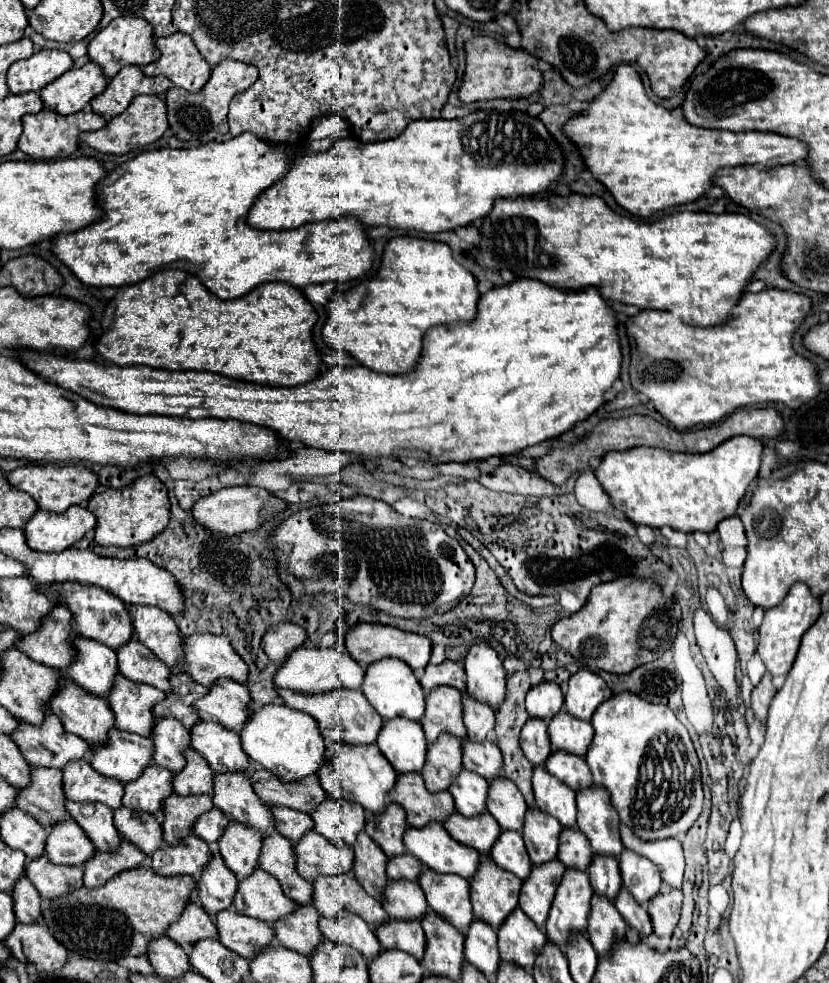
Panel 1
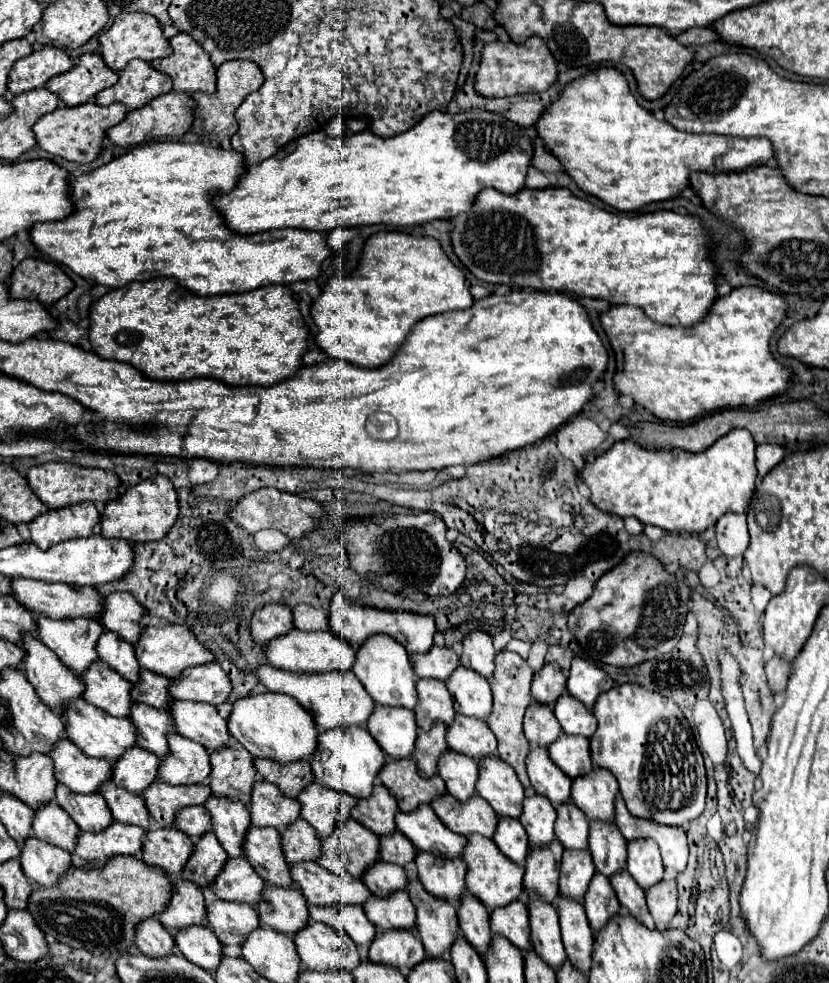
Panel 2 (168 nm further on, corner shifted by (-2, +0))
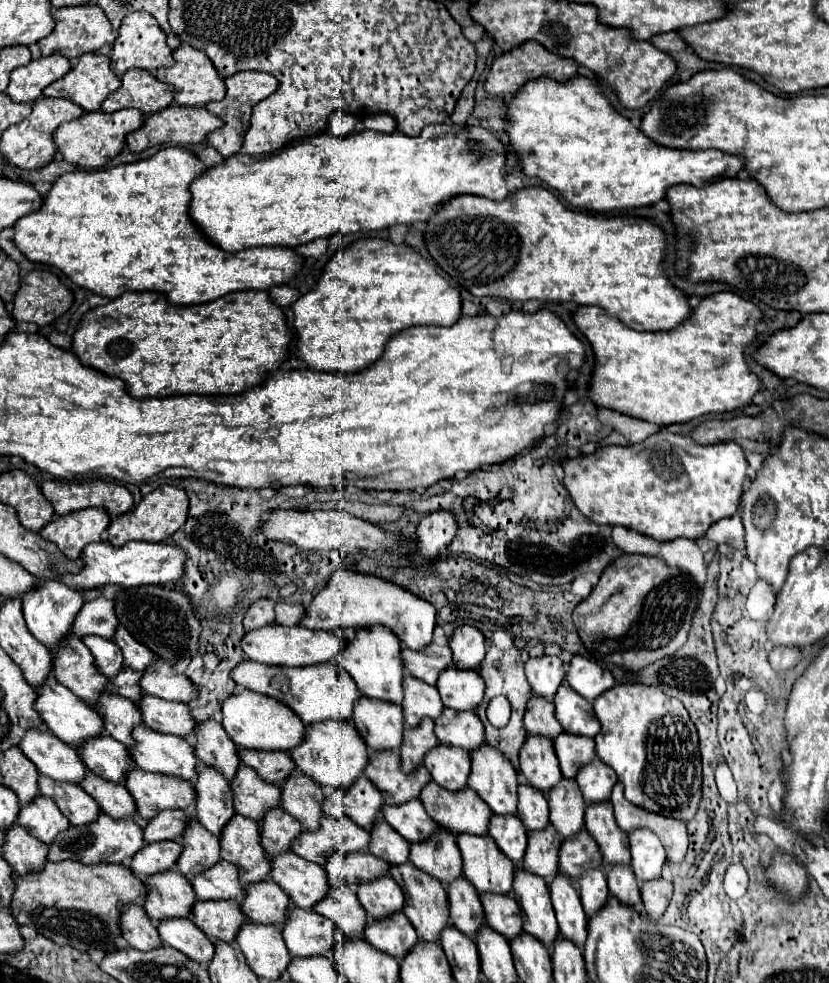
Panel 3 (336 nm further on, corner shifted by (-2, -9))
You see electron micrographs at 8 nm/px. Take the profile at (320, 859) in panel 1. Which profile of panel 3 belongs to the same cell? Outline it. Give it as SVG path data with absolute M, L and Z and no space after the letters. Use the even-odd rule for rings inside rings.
M273 807L261 819L261 847L267 855L289 851L291 841L301 833L299 821L291 817L285 809Z

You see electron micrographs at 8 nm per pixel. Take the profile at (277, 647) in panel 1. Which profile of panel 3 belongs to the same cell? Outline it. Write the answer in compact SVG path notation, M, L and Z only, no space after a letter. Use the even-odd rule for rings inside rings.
M257 599L255 603L251 603L243 615L243 629L259 629L263 625L269 625L271 621L275 621L275 611L273 611L275 601L273 599Z

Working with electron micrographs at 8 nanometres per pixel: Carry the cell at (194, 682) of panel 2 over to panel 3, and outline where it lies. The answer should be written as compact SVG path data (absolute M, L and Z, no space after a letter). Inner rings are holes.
M161 659L143 671L139 685L143 693L169 699L169 701L187 703L197 697L197 687L185 675L175 673L173 667Z

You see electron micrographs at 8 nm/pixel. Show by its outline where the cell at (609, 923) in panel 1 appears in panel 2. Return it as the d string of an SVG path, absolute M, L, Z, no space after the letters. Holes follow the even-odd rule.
M599 872L591 880L591 888L589 888L587 896L583 898L583 906L585 906L587 918L589 918L589 926L595 934L619 912L619 902L617 902L615 892L613 892L609 880L603 878Z

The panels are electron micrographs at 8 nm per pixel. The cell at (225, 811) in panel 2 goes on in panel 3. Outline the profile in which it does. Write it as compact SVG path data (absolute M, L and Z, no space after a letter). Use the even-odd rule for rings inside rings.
M197 765L197 783L195 783L197 821L213 835L221 835L223 825L233 815L235 815L233 793L227 779L215 767Z

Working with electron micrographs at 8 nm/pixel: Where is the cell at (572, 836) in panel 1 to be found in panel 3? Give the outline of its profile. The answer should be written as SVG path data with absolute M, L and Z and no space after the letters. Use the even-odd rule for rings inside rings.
M563 777L559 785L551 789L551 793L547 793L547 801L551 825L563 837L573 837L577 831L583 829L583 813L587 803L579 793L579 785L575 785L575 779L567 781L567 777Z

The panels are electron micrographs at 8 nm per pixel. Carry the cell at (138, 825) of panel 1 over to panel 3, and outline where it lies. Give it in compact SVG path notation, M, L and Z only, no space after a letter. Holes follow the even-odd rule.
M87 771L79 785L99 803L101 811L111 817L129 817L135 813L135 801L123 783L115 785L113 781L103 781L101 777L95 777L95 773Z

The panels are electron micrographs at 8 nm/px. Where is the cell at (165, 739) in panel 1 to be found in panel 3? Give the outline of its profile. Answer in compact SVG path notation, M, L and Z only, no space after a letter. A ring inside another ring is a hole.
M103 691L99 697L101 697L99 703L95 703L93 707L103 717L105 733L121 741L125 747L135 745L131 729L141 723L137 705L133 701L127 701L125 697L115 697L113 693L107 691Z

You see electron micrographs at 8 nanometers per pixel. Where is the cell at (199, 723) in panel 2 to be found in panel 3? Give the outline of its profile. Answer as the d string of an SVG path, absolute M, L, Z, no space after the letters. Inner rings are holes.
M143 695L139 699L139 713L143 723L159 733L187 737L195 729L187 705L179 701L163 701L159 697Z

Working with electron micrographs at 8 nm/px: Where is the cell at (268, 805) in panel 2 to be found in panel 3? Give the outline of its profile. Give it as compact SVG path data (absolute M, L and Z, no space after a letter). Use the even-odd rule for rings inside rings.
M239 765L231 779L231 791L235 799L235 811L249 819L263 819L263 815L281 803L281 789L263 781L251 767Z

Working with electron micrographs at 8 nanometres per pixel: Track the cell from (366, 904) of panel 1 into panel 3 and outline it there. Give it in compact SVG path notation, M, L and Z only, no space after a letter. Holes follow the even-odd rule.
M291 851L271 857L269 879L273 879L301 909L311 909L329 891L325 869Z

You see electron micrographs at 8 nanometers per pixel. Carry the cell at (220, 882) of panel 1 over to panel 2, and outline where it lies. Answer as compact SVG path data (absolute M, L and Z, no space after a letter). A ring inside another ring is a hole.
M205 834L197 844L191 860L183 868L183 880L197 884L201 890L209 890L227 864L227 852L217 842L215 834Z

